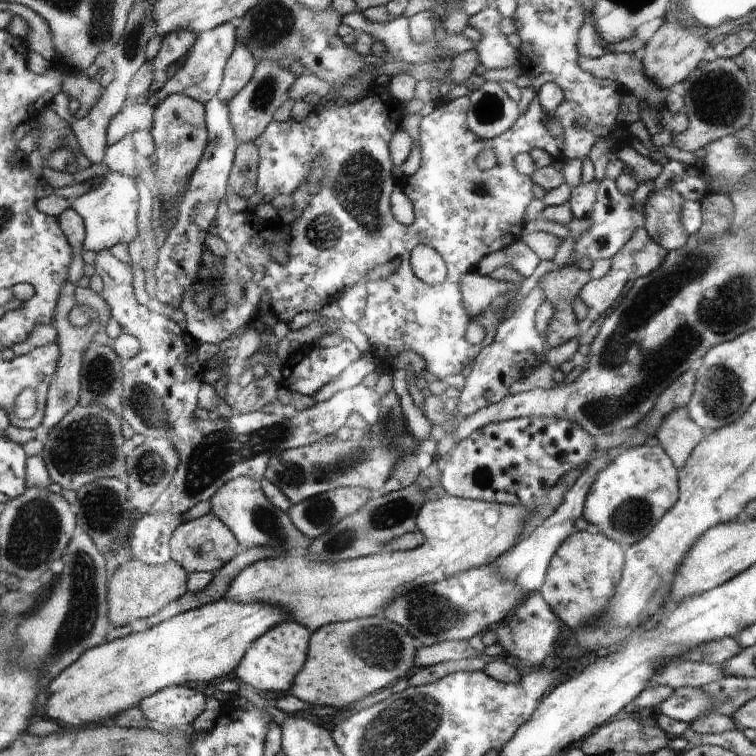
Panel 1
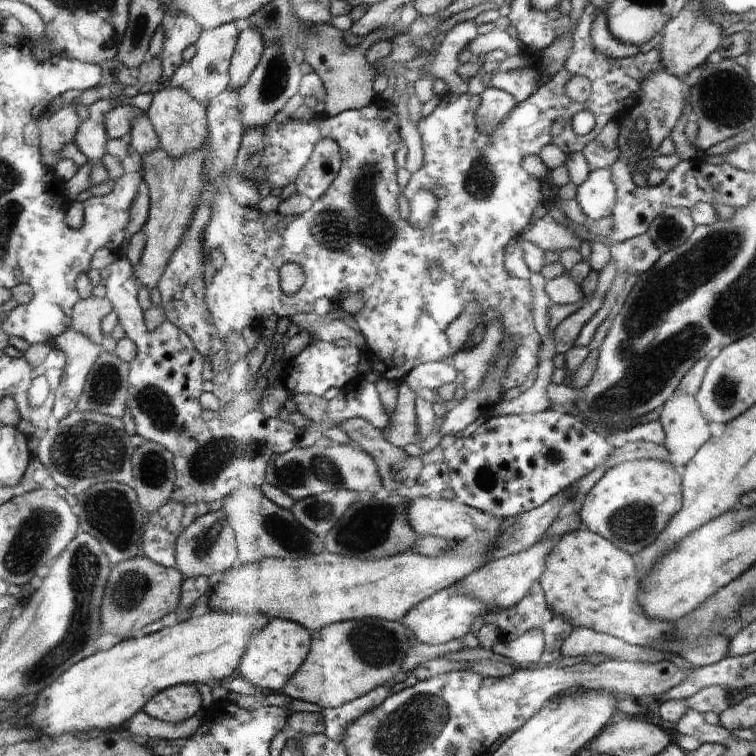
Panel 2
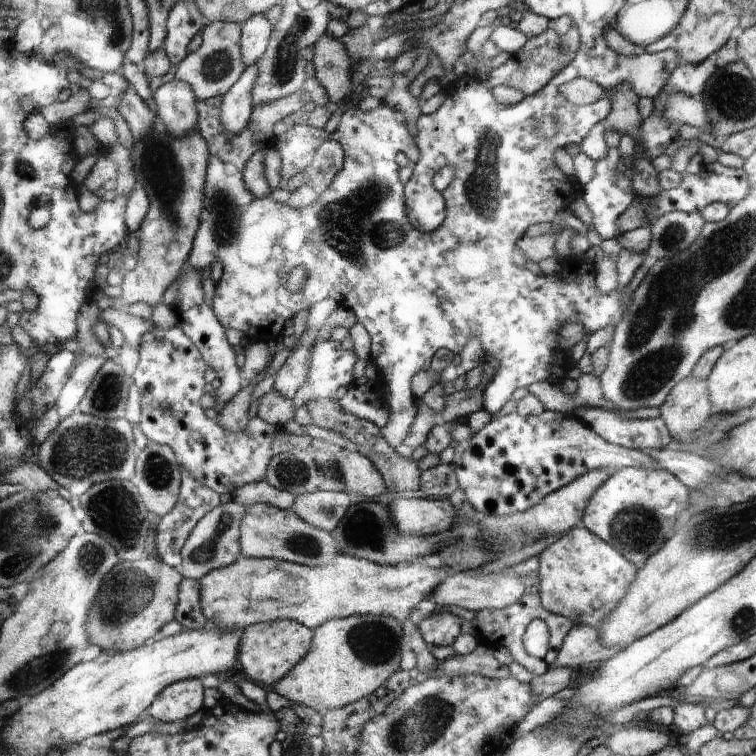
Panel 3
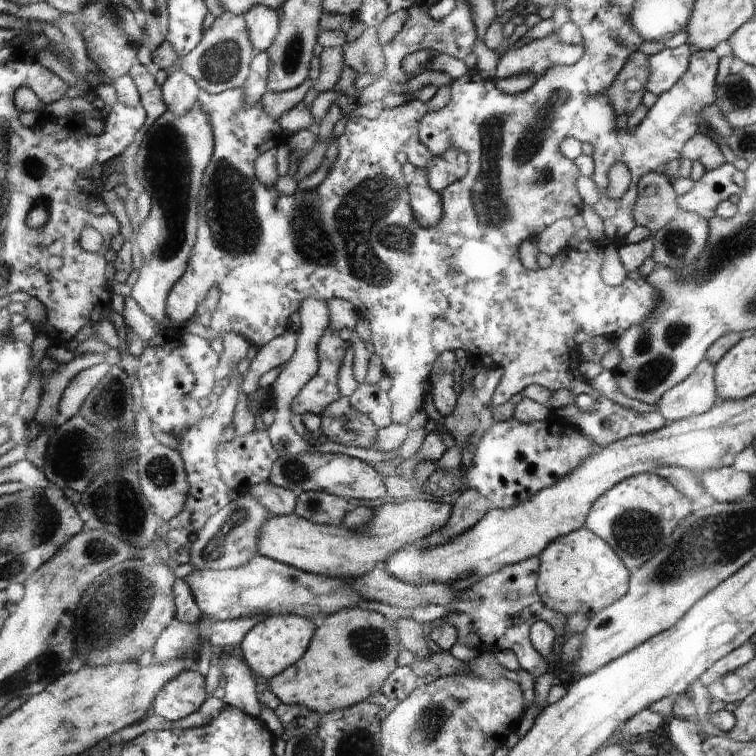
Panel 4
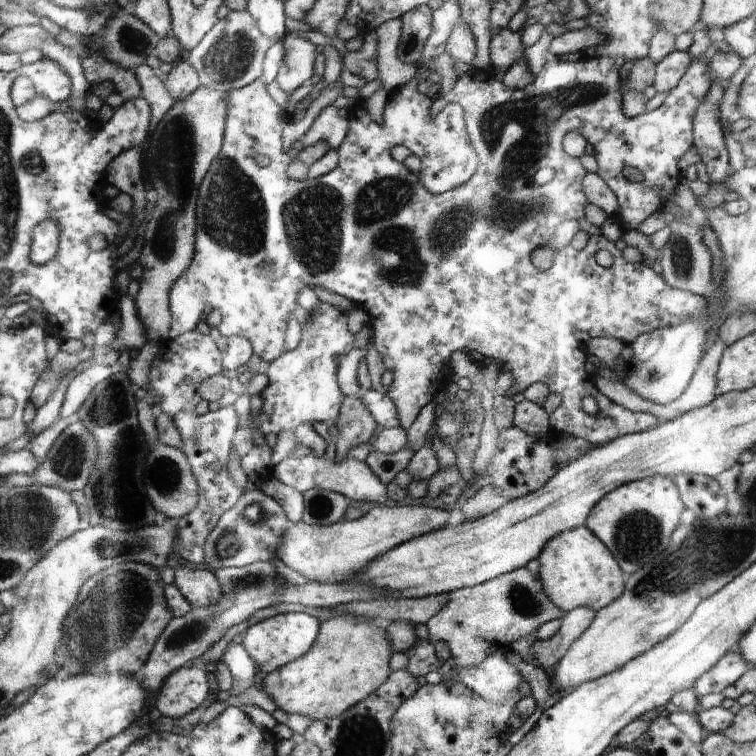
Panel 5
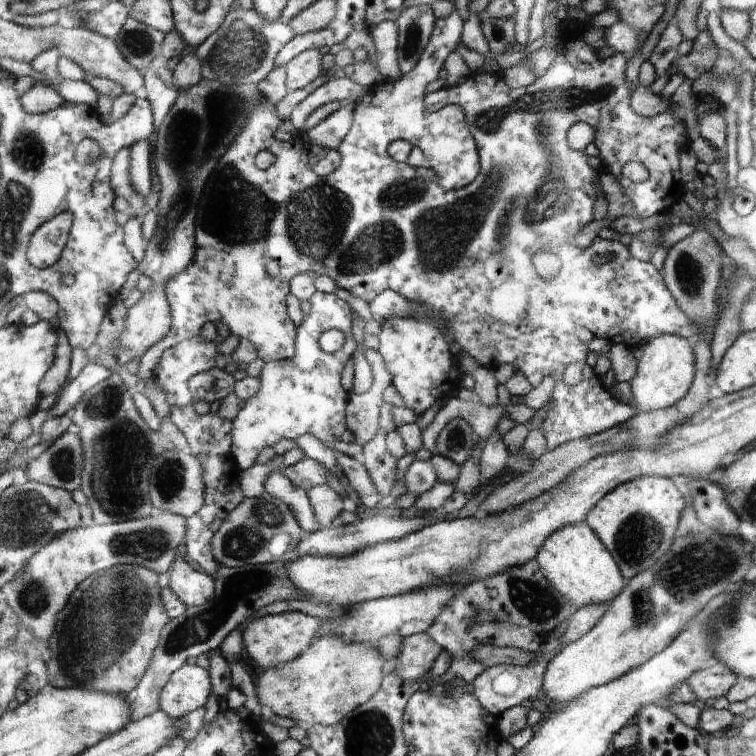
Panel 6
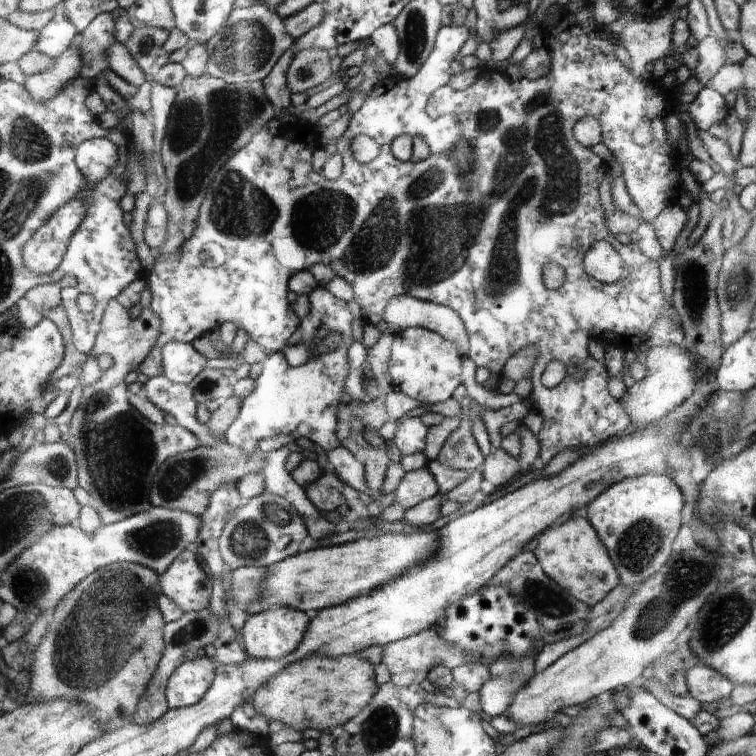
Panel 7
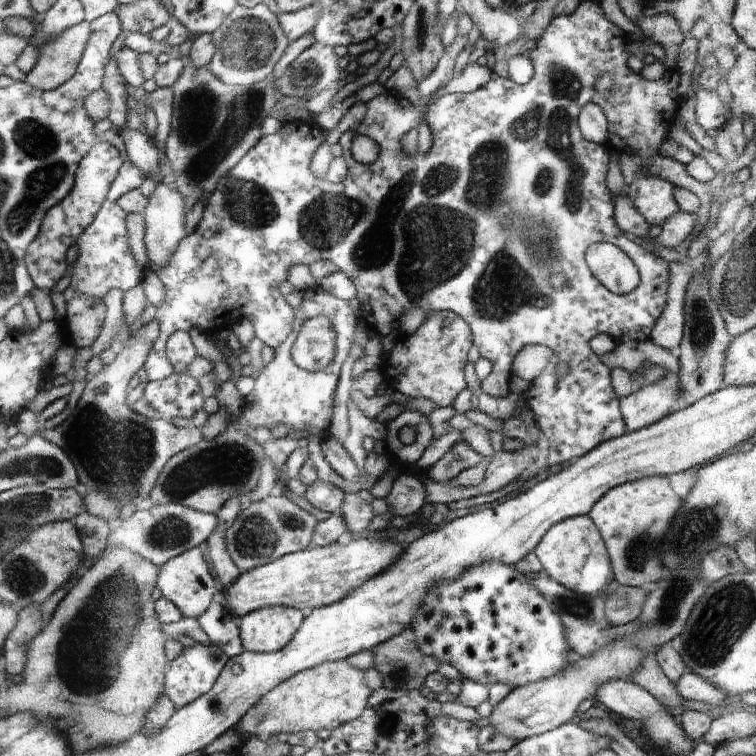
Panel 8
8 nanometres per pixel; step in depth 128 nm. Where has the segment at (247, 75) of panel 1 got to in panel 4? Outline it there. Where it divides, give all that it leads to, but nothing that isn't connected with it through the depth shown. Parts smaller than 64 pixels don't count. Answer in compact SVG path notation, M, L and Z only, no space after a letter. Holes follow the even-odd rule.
M257 4L248 9L244 16L256 53L267 51L279 31L279 12L277 9Z

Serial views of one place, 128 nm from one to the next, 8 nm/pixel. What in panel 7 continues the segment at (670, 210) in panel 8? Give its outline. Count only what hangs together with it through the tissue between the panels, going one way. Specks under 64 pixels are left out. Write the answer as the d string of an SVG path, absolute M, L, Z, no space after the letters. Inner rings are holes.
M589 4L588 7L590 10L586 10L586 22L576 22L571 18L571 15L565 12L561 16L558 25L551 28L552 38L548 38L544 42L544 48L550 55L549 69L545 75L535 79L522 77L514 81L501 70L483 69L482 76L470 88L463 91L452 90L447 85L452 76L450 74L450 64L460 58L461 46L465 45L465 42L469 40L473 33L465 25L459 27L442 25L436 36L434 49L430 52L426 61L422 63L422 66L419 66L414 76L407 79L392 76L392 78L386 78L386 82L378 82L376 84L378 88L375 86L361 108L352 114L346 130L337 140L338 153L343 158L343 173L333 181L313 170L313 154L321 146L320 134L318 134L316 125L304 120L284 124L282 132L273 137L268 128L264 128L260 133L254 135L253 140L244 149L237 150L228 159L228 162L220 168L212 179L210 186L208 186L206 198L204 198L202 208L199 210L200 216L197 218L198 234L194 234L194 238L190 237L190 242L184 241L184 244L177 248L177 251L160 257L146 276L153 298L150 307L161 317L161 332L152 352L142 361L140 372L146 374L148 378L162 374L162 370L160 370L161 353L164 352L164 346L172 341L192 342L195 338L208 334L212 328L220 327L224 322L234 322L238 329L244 329L249 334L250 339L265 348L268 356L263 362L262 373L255 380L254 390L242 400L239 413L235 416L234 422L228 427L226 440L234 442L234 446L244 448L245 451L253 451L258 448L258 443L262 439L278 436L278 434L291 434L294 439L308 438L308 440L311 440L322 455L340 447L341 442L337 437L338 408L340 408L342 393L345 392L347 376L353 365L353 362L348 358L349 348L354 342L354 338L352 338L352 314L348 310L346 301L336 298L326 287L320 285L308 295L310 312L302 320L296 314L288 314L288 280L290 280L290 276L300 271L310 270L312 265L322 263L329 266L353 288L353 299L360 305L362 319L366 323L376 325L387 302L392 297L399 297L400 295L435 302L455 310L460 315L468 335L469 351L467 355L472 358L474 364L477 364L477 368L484 366L491 372L485 385L488 383L494 385L496 382L500 382L500 378L502 378L501 370L508 358L515 352L525 346L536 345L539 355L531 372L530 379L533 384L531 396L535 399L533 410L539 412L543 418L543 426L537 437L541 448L539 457L545 465L564 449L579 451L590 449L609 438L622 434L632 424L632 418L630 418L630 414L625 407L621 405L622 400L614 398L614 394L610 394L610 366L606 366L606 361L598 362L594 356L590 356L590 350L588 350L590 340L597 339L607 344L614 343L622 347L637 346L643 349L649 340L648 331L662 316L666 299L662 292L658 261L645 257L640 253L636 244L620 245L614 235L607 229L610 214L606 214L606 206L602 206L602 182L606 182L606 178L610 178L611 166L598 157L594 150L582 146L575 138L573 129L577 122L585 116L594 117L600 121L601 141L611 150L614 159L619 162L621 176L625 180L627 191L634 204L640 209L641 216L646 222L652 222L665 208L676 204L676 198L682 190L682 178L680 172L678 172L677 158L672 154L672 146L668 142L664 115L655 116L655 114L650 114L652 99L664 96L664 86L660 84L660 81L651 80L647 76L636 78L632 74L630 66L626 66L626 62L622 62L622 58L618 58L618 50L622 50L622 44L615 37L610 37L609 42L607 41L607 37L604 36L607 26L603 25L602 22L598 22L598 14L594 14L594 6ZM403 134L409 134L412 138L414 136L423 138L430 147L431 155L425 160L415 163L401 161L396 158L392 154L391 144L397 136ZM358 135L370 136L380 145L380 152L374 160L359 163L354 158L352 150L350 150L350 143ZM270 200L272 200L272 206L270 206ZM270 208L274 208L276 214L270 214ZM256 218L258 218L258 222L256 222ZM272 218L274 218L274 230L270 228ZM256 226L258 226L258 230L256 230ZM566 228L568 228L568 232L562 232ZM392 240L394 240L394 256L392 256ZM550 262L556 262L565 272L564 284L556 290L546 288L546 285L542 282L542 268ZM415 327L394 331L389 363L389 373L393 380L391 387L426 405L448 400L454 390L462 385L460 373L463 356L459 346L444 340L436 332L417 330ZM332 332L342 335L343 344L336 350L320 350L322 348L321 340ZM555 360L559 360L564 363L564 366L567 366L567 377L557 387L549 389L545 387L541 377L544 376L546 365ZM578 370L580 370L582 376L578 376Z

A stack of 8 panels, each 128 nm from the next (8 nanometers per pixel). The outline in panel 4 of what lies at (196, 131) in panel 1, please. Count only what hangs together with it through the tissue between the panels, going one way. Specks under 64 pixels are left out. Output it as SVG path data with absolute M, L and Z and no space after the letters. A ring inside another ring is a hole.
M178 67L173 74L167 76L161 85L161 90L168 111L173 112L177 117L180 115L184 117L197 101L200 87L194 77L186 74Z

